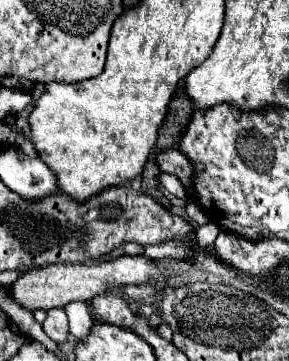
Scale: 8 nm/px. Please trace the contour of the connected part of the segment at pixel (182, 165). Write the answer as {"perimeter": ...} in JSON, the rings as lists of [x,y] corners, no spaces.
{"perimeter":[[[178,148],[164,150],[162,154],[156,154],[156,160],[158,160],[162,172],[168,172],[168,174],[174,174],[174,176],[180,178],[180,182],[186,188],[186,198],[188,200],[194,200],[194,196],[192,196],[194,192],[190,190],[190,182],[192,182],[190,178],[194,176],[192,162],[186,156],[182,156],[182,152]]]}

